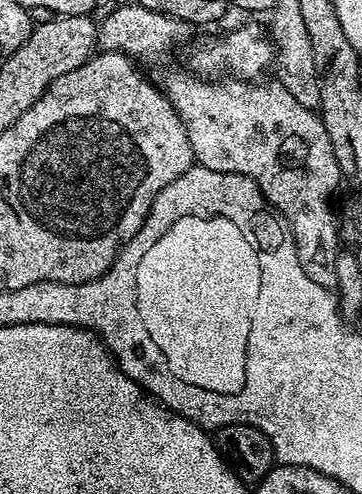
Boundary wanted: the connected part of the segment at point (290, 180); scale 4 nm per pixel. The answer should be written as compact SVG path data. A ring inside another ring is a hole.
M176 68L165 74L162 91L186 126L186 138L190 138L193 161L206 170L250 177L292 233L298 262L302 270L306 270L306 278L318 282L318 286L323 288L335 289L338 216L334 208L332 212L332 195L342 181L342 173L334 158L326 126L313 109L302 106L302 102L297 102L290 90L278 82L260 83L264 82L249 82L243 78L205 78Z

